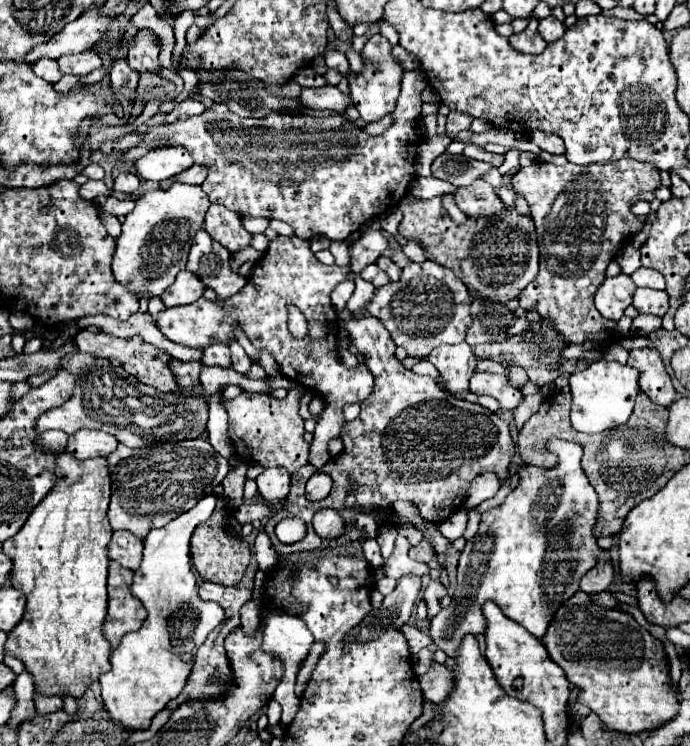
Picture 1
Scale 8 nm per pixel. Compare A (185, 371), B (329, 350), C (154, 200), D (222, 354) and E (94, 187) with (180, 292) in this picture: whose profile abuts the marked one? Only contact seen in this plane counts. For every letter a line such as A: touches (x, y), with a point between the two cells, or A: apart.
A: apart
B: touches (184, 304)
C: touches (172, 282)
D: apart
E: apart

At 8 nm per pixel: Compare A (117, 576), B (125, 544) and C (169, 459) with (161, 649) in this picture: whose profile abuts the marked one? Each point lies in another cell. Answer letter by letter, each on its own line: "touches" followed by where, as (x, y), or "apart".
A: touches (142, 605)
B: touches (141, 555)
C: touches (177, 515)

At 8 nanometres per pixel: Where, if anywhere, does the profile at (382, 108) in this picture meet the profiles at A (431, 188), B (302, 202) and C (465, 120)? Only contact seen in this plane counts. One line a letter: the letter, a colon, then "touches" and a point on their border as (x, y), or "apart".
A: apart
B: touches (399, 92)
C: apart

